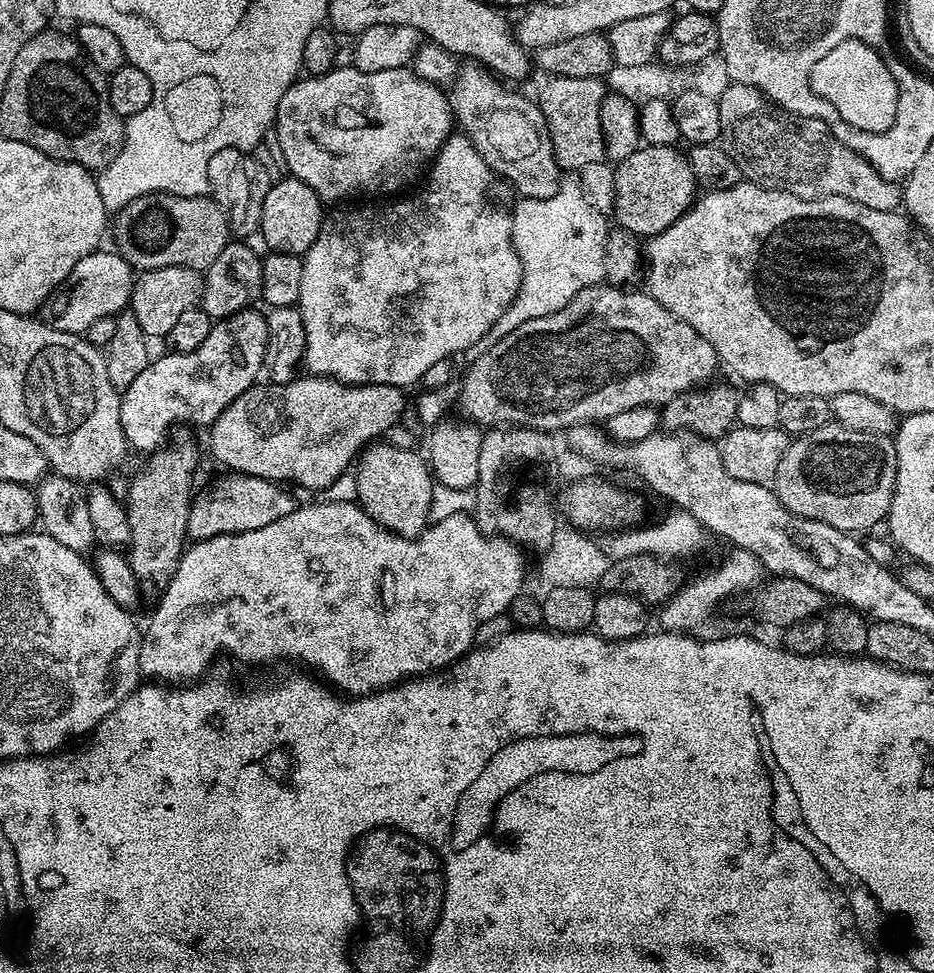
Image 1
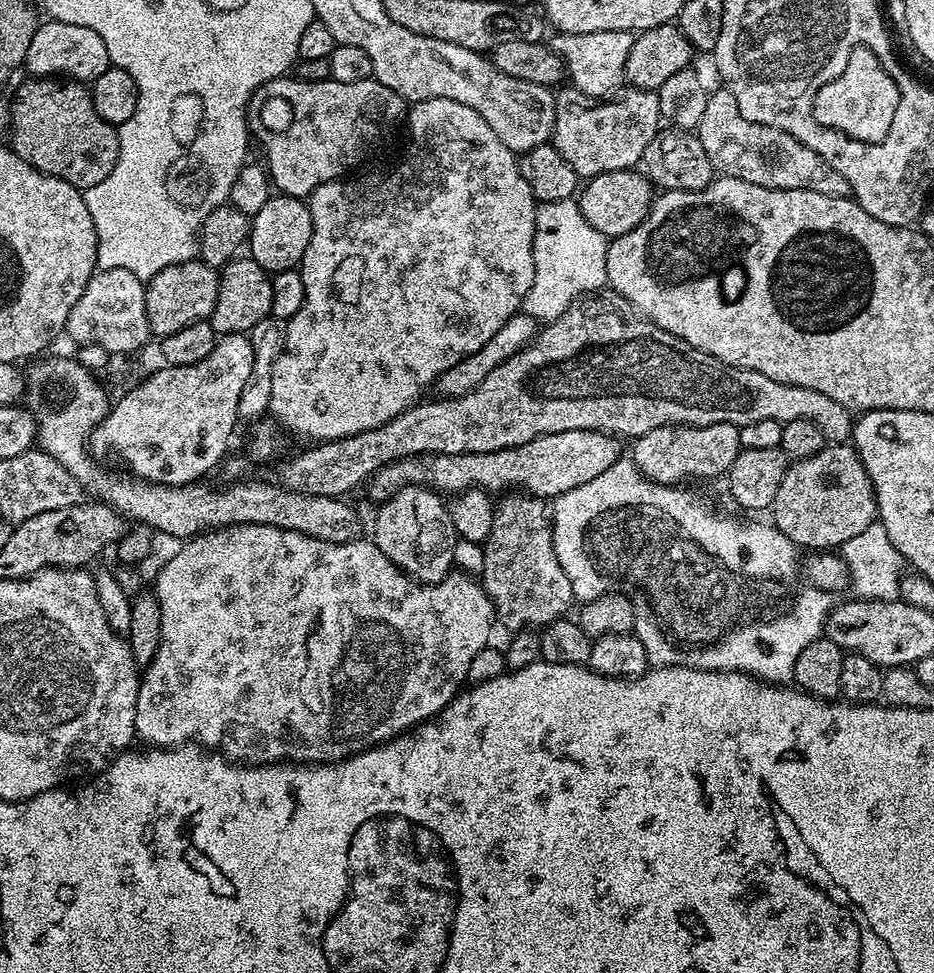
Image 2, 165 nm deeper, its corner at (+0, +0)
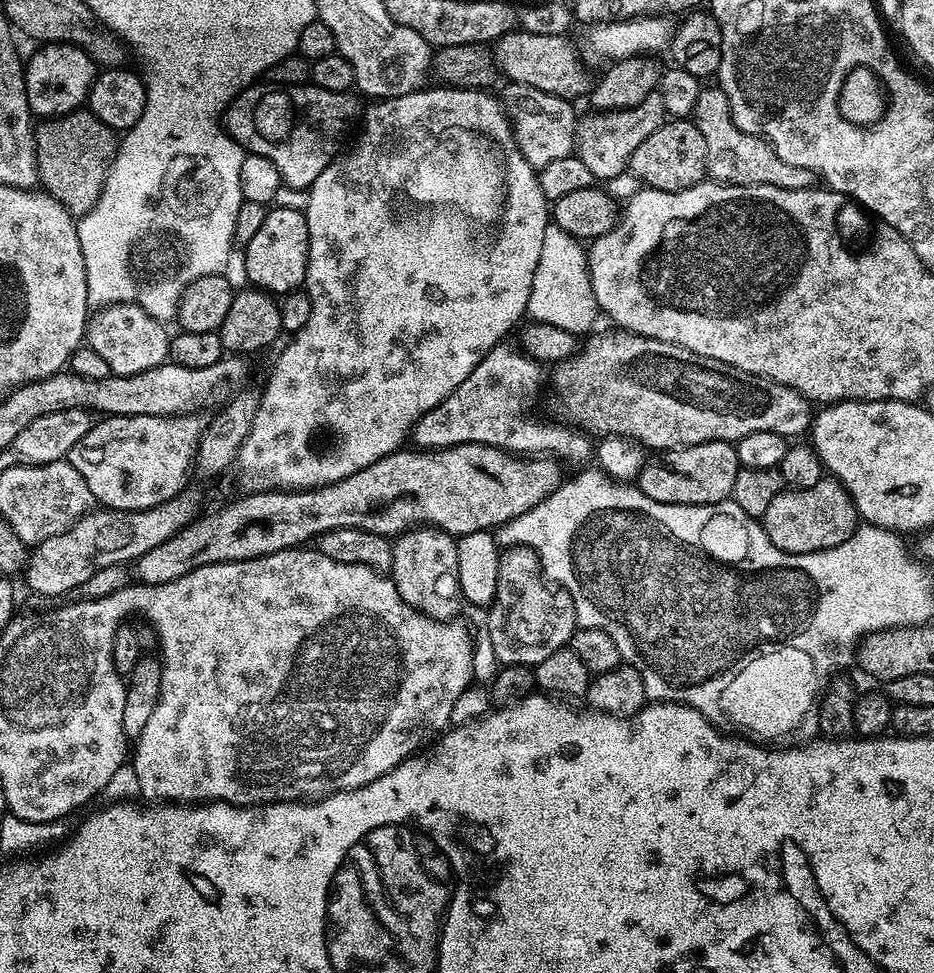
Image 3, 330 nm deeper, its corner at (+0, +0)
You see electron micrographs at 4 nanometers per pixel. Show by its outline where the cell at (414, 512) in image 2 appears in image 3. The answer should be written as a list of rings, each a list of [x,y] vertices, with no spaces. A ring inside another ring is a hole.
[[[417,526],[407,532],[400,533],[395,537],[392,545],[392,570],[390,579],[396,583],[396,589],[401,598],[404,599],[414,610],[432,620],[443,620],[452,622],[461,615],[462,600],[460,587],[458,586],[458,550],[456,549],[457,537],[442,532],[438,528]]]

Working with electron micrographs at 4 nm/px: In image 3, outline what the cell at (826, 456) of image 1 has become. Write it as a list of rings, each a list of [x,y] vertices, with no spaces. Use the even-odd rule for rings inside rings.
[[[825,478],[810,490],[785,490],[770,502],[762,523],[770,542],[778,550],[790,554],[810,554],[823,548],[833,548],[855,534],[858,527],[856,507],[837,481]]]

